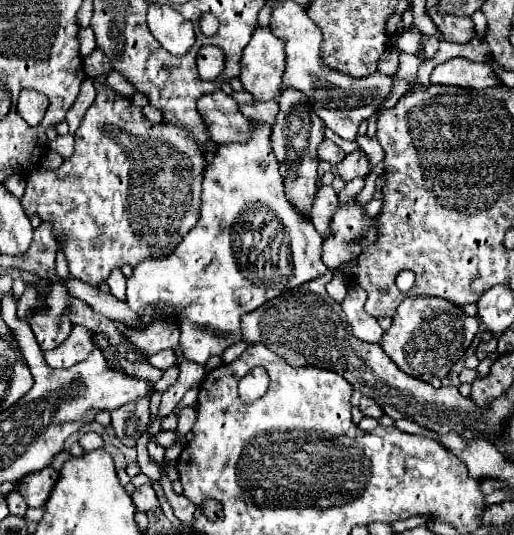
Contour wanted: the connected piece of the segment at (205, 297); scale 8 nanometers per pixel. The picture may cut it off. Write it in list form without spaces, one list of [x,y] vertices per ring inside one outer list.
[[[251,120],[253,124],[253,134],[249,136],[247,142],[231,142],[231,144],[221,144],[217,146],[217,152],[213,156],[213,160],[207,164],[205,168],[205,178],[203,178],[203,192],[201,192],[201,218],[197,222],[197,226],[181,240],[181,244],[169,254],[169,258],[145,258],[143,262],[139,262],[133,268],[133,276],[127,280],[127,304],[133,312],[143,314],[147,306],[171,306],[173,314],[177,316],[177,320],[181,322],[181,348],[185,352],[185,358],[197,364],[205,364],[211,356],[221,356],[225,352],[225,348],[229,348],[231,344],[241,340],[241,316],[257,310],[259,306],[263,306],[265,302],[277,298],[281,292],[297,288],[309,280],[315,280],[319,276],[323,276],[327,272],[327,266],[321,262],[321,234],[315,230],[315,226],[309,222],[309,218],[305,214],[301,214],[285,196],[285,184],[283,184],[283,176],[279,174],[279,162],[273,154],[271,148],[271,126]]]

